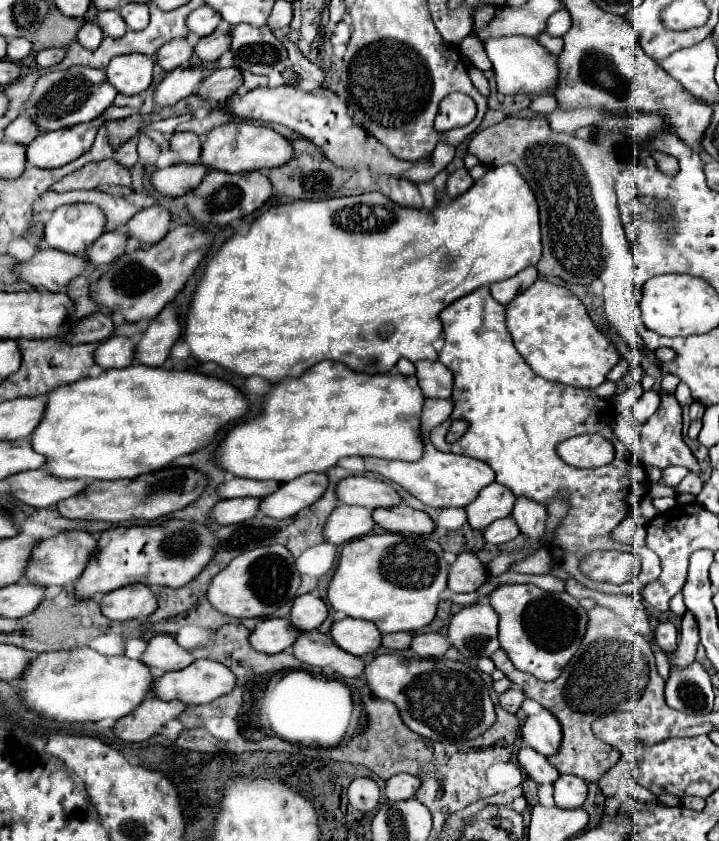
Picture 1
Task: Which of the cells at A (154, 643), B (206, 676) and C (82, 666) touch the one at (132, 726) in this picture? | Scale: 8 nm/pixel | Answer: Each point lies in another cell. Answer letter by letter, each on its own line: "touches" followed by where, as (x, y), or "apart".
A: apart
B: touches (168, 700)
C: touches (133, 708)

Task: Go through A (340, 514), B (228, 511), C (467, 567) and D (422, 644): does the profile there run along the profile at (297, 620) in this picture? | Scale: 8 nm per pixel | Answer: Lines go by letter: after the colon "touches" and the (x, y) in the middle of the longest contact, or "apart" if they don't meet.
A: apart
B: apart
C: apart
D: apart

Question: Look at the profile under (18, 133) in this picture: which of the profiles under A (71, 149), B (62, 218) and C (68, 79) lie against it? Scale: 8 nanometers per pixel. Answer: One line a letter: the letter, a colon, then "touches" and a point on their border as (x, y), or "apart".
A: touches (32, 139)
B: apart
C: touches (32, 122)

